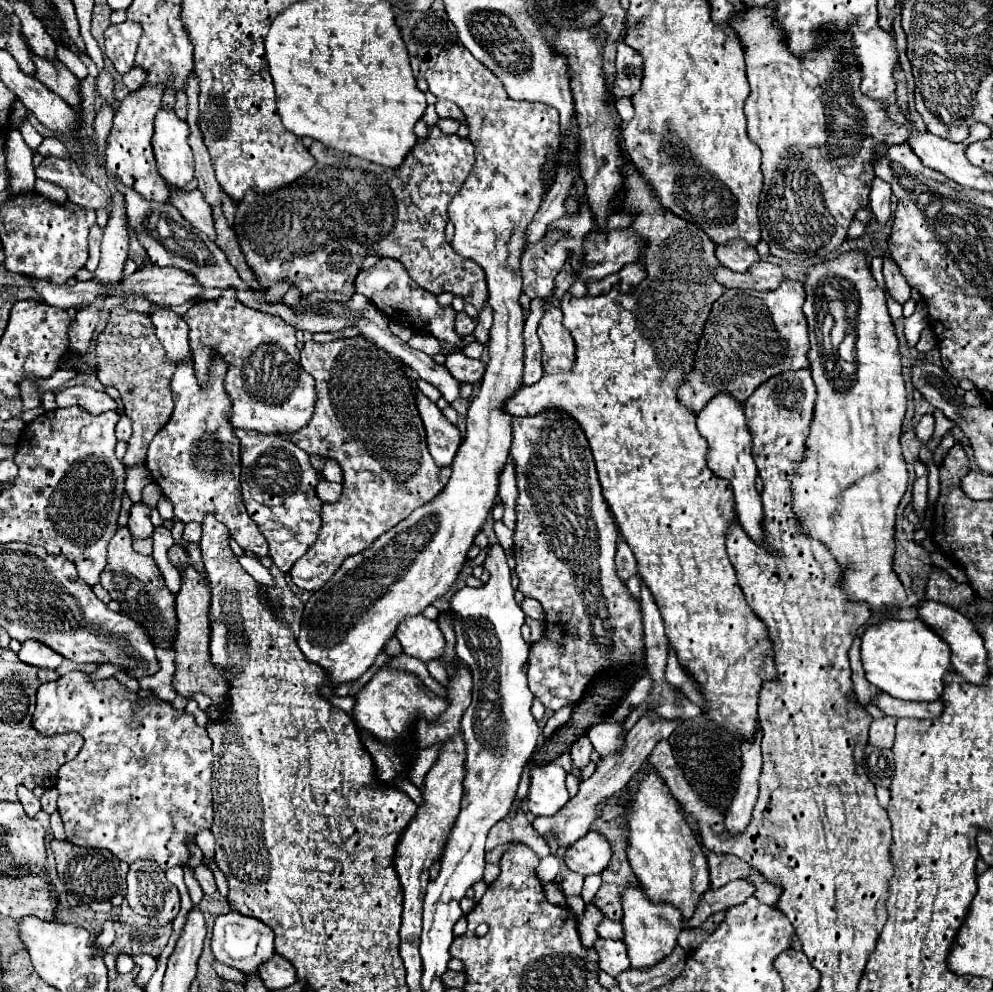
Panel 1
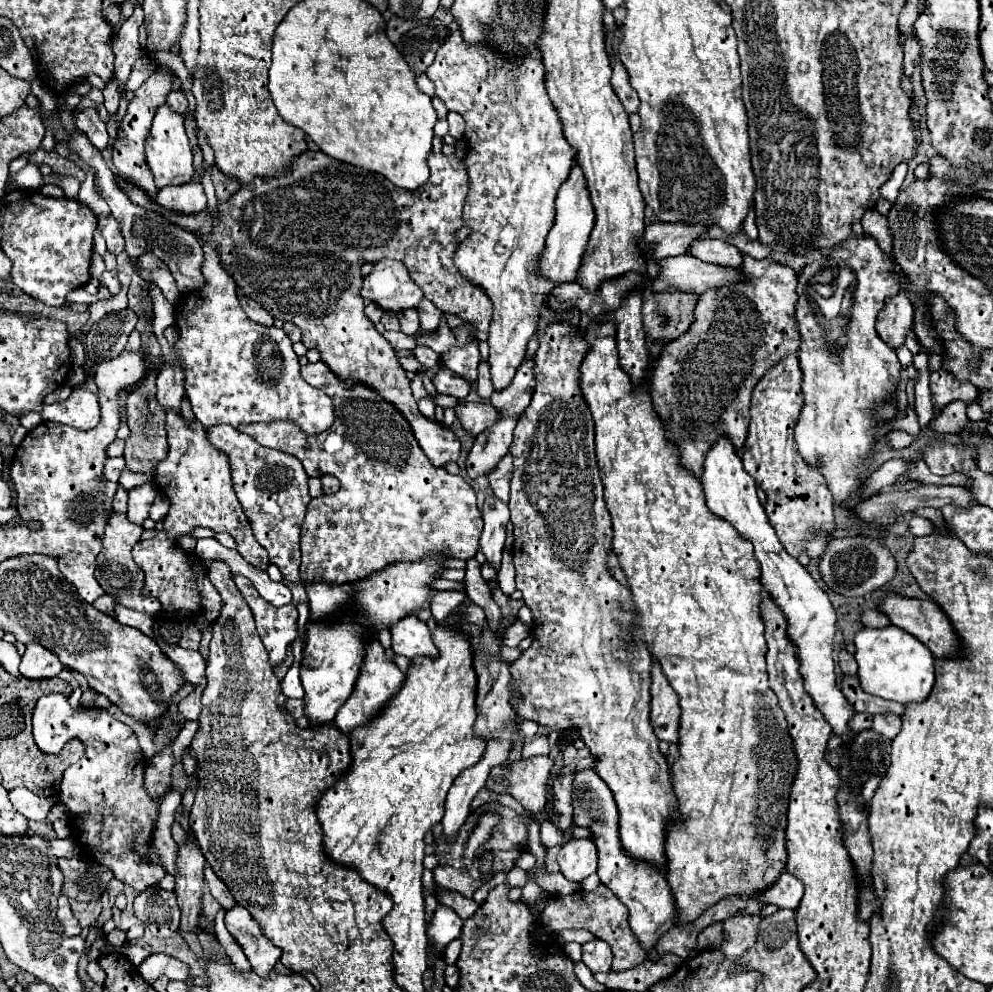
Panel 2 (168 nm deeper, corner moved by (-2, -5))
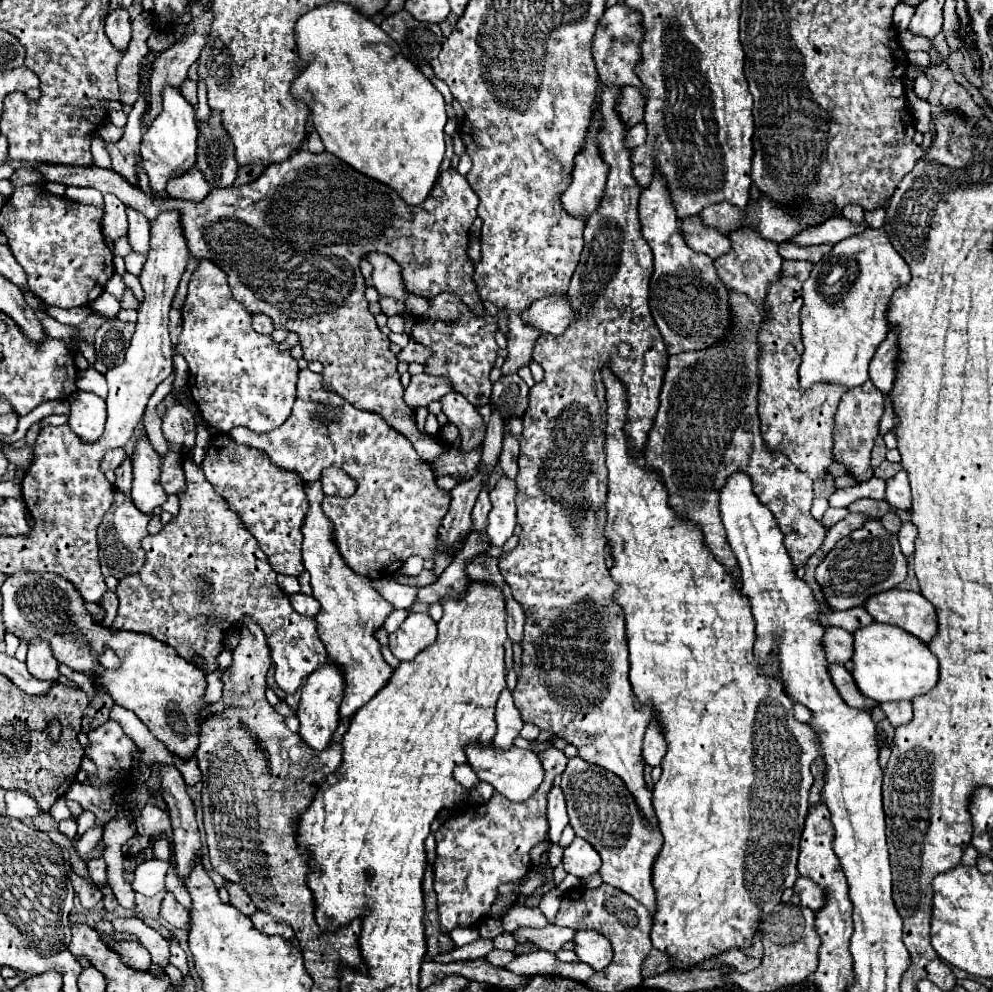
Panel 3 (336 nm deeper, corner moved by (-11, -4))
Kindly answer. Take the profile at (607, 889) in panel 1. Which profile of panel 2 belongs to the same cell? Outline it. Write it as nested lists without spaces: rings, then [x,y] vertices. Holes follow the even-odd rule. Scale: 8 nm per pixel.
[[[600,884],[596,888],[596,896],[586,896],[584,892],[580,892],[580,894],[574,894],[574,896],[550,898],[546,908],[542,910],[540,920],[542,920],[542,926],[550,932],[560,932],[560,930],[568,930],[568,928],[586,928],[586,930],[594,932],[600,940],[610,944],[610,948],[614,952],[614,962],[612,962],[614,972],[630,970],[646,958],[646,952],[642,952],[642,948],[638,946],[638,940],[634,938],[634,934],[628,926],[626,906],[604,884]]]

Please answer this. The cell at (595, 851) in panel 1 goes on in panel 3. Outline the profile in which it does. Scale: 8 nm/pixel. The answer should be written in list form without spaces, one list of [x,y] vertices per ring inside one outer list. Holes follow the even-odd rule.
[[[575,837],[569,847],[565,847],[563,853],[563,869],[579,879],[585,879],[593,873],[597,873],[601,867],[599,853],[581,837]]]

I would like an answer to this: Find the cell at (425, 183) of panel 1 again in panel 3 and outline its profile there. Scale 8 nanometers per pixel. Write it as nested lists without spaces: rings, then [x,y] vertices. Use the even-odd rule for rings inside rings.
[[[299,149],[289,159],[269,165],[253,183],[229,189],[213,189],[207,199],[199,203],[181,199],[163,201],[159,195],[151,197],[139,187],[127,183],[119,173],[105,171],[95,165],[37,165],[37,171],[45,183],[55,181],[67,187],[95,187],[101,193],[113,193],[127,207],[143,213],[147,219],[155,219],[161,211],[179,211],[191,255],[197,259],[209,259],[221,271],[225,271],[233,297],[251,315],[269,315],[275,329],[285,329],[299,335],[303,359],[319,361],[323,365],[321,375],[325,391],[341,395],[355,409],[381,415],[389,427],[395,427],[395,431],[411,441],[421,459],[433,461],[447,451],[447,445],[437,437],[421,435],[417,431],[415,413],[403,401],[405,389],[399,381],[397,359],[389,351],[389,339],[379,331],[375,317],[369,313],[369,303],[365,299],[365,279],[359,271],[359,263],[369,251],[385,253],[399,263],[403,281],[409,287],[411,295],[431,299],[443,291],[455,293],[469,309],[475,311],[475,315],[483,315],[485,309],[473,283],[475,267],[467,257],[469,229],[477,219],[477,195],[467,185],[467,179],[455,169],[441,173],[431,195],[421,205],[403,203],[403,199],[393,189],[367,179],[365,175],[359,175],[355,169],[327,151],[313,155],[307,149]]]

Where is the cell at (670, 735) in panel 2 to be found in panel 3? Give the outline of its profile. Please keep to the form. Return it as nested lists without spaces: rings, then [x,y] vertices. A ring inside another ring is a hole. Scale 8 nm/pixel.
[[[649,723],[645,739],[643,739],[643,757],[651,767],[661,765],[661,759],[665,755],[665,739],[659,731],[659,723]]]

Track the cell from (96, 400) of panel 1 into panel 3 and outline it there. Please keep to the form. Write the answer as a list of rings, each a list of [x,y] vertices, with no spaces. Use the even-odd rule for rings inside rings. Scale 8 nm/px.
[[[75,391],[69,399],[71,413],[69,413],[69,427],[83,443],[95,443],[103,435],[105,427],[105,401],[95,393]]]

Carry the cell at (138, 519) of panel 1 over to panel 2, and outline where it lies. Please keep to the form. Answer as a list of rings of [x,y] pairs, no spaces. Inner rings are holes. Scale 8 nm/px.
[[[146,482],[146,484],[130,490],[128,496],[130,496],[130,500],[128,500],[128,518],[134,524],[142,526],[144,520],[148,518],[150,506],[152,506],[152,502],[156,498],[156,488],[154,488],[152,482]]]

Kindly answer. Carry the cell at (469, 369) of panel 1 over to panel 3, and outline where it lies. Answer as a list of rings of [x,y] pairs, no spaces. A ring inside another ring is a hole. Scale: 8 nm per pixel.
[[[421,373],[411,377],[411,383],[405,389],[403,399],[413,411],[417,411],[419,407],[427,407],[433,401],[439,401],[449,391],[451,391],[451,383],[445,377],[431,377]]]

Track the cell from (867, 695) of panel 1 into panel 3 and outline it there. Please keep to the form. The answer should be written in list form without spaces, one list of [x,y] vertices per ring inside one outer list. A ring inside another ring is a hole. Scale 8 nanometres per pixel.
[[[829,627],[825,631],[825,637],[823,637],[823,649],[825,649],[825,655],[827,655],[827,661],[829,663],[839,663],[839,665],[845,665],[853,651],[851,651],[851,633],[849,631],[843,631],[839,627]]]

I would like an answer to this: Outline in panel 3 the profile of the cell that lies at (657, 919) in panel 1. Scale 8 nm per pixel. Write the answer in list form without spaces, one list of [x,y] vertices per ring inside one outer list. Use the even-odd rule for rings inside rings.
[[[571,757],[561,775],[561,791],[567,803],[569,825],[573,827],[575,835],[591,843],[593,849],[601,855],[603,863],[599,875],[603,883],[625,891],[643,903],[651,913],[655,913],[651,867],[657,853],[661,851],[663,837],[657,825],[651,825],[643,819],[625,783],[617,775],[603,771],[603,767],[595,767],[581,757]]]

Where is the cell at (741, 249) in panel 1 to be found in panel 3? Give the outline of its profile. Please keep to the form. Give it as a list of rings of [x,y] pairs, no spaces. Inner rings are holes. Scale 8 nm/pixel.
[[[691,215],[691,219],[681,219],[681,233],[685,237],[685,243],[697,251],[705,253],[711,259],[717,259],[719,255],[725,255],[729,251],[729,239],[715,231],[713,227],[707,227],[699,215]]]

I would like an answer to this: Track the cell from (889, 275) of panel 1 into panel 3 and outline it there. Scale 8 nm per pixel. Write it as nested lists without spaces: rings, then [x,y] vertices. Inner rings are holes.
[[[891,331],[887,333],[887,339],[879,345],[879,351],[871,361],[871,381],[883,395],[887,395],[893,389],[895,365],[897,365],[897,335]]]

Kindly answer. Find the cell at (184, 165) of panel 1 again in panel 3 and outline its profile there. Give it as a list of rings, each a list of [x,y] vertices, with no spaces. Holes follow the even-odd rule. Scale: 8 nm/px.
[[[165,87],[163,93],[163,111],[155,117],[155,123],[143,133],[141,141],[141,159],[143,169],[149,177],[149,185],[155,193],[165,191],[165,183],[173,177],[183,175],[195,165],[195,151],[197,151],[197,125],[195,125],[195,109],[187,103],[175,87]]]

